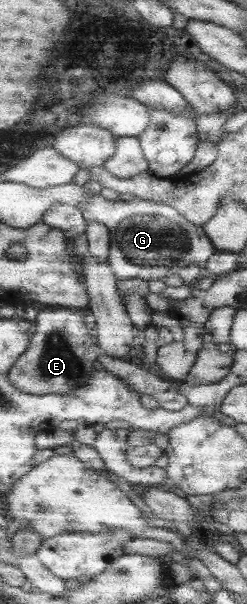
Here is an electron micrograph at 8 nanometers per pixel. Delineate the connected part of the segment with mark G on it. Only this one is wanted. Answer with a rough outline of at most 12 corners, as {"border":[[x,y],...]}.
{"border":[[98,193],[81,209],[114,236],[123,280],[206,268],[219,253],[177,208]]}

